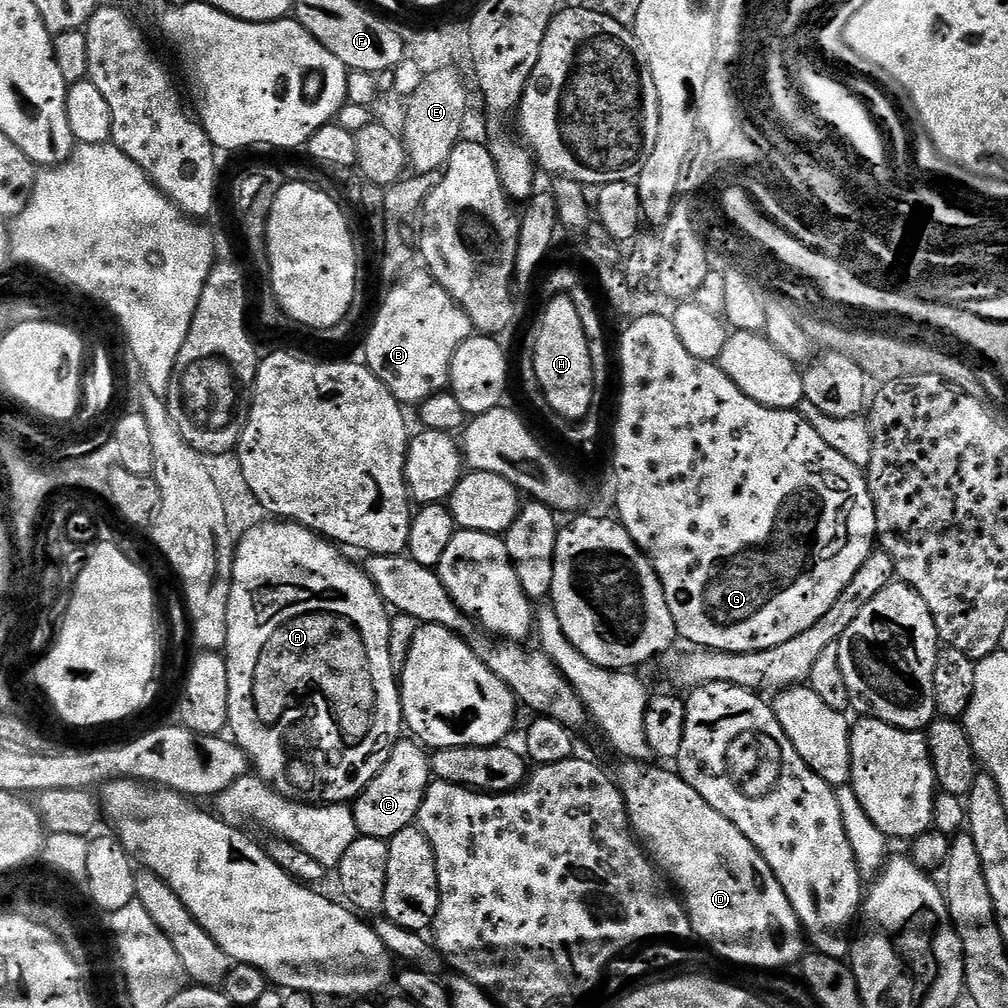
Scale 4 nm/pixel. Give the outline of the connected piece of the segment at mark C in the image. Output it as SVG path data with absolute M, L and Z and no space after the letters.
M401 738L392 747L386 766L382 766L379 774L351 805L357 833L370 838L391 840L394 834L398 834L398 830L409 827L415 821L422 806L422 798L432 779L429 753L415 739Z

